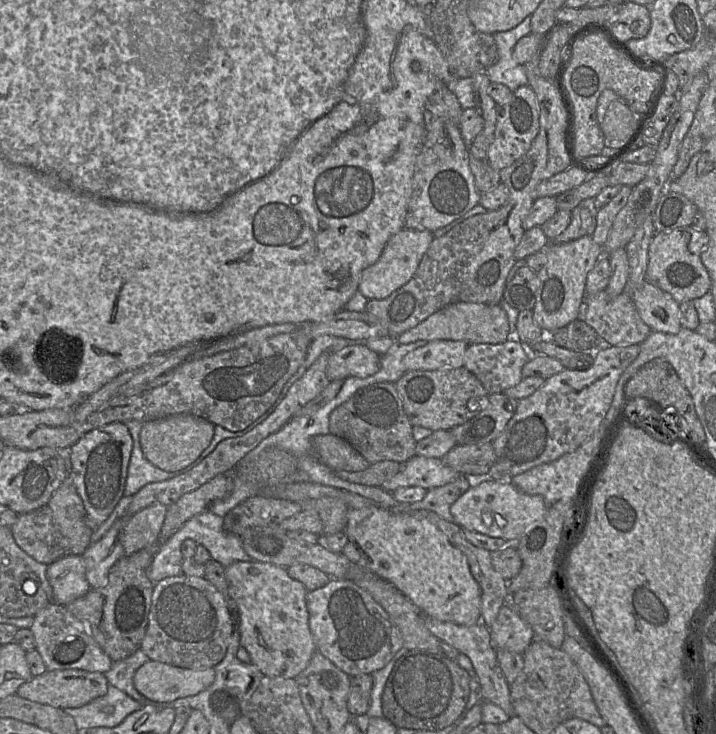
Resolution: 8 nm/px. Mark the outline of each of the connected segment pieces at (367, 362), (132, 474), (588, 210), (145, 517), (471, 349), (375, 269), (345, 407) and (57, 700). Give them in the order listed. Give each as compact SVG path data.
M354 344L331 354L327 367L330 381L348 377L366 378L378 372L380 355L364 344Z
M137 420L125 422L133 440L133 450L125 484L125 496L134 496L149 483L161 482L179 476L184 471L166 472L153 465L143 454L140 445L140 432L143 423Z
M595 198L583 200L571 212L569 226L555 239L550 239L553 244L568 243L583 236L592 236L596 228L597 212Z
M152 504L127 520L120 533L125 555L136 553L158 541L166 512L166 505Z
M507 339L498 344L470 344L464 355L464 367L480 380L489 394L503 393L521 382L522 369L529 359L526 345Z
M404 227L388 240L378 261L362 271L359 283L361 294L368 300L382 300L405 285L414 276L434 238L434 233L429 230Z
M381 382L357 390L348 401L331 412L329 430L331 434L348 441L370 464L384 460L406 463L416 455L413 425L404 411L396 383Z
M74 669L55 670L33 676L18 688L16 695L55 708L77 708L84 706L95 698L104 696L107 693L108 686L109 682L105 673Z

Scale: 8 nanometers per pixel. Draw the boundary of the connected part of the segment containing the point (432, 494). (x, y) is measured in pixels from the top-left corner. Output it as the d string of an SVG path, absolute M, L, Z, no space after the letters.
M460 475L456 480L444 486L427 490L426 496L419 502L411 503L411 509L425 509L438 514L448 522L454 523L451 505L471 487L466 476Z

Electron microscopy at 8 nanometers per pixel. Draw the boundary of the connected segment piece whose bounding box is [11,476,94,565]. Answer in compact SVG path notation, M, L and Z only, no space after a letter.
M69 476L46 505L29 513L19 514L11 530L15 542L23 551L36 561L50 565L66 556L82 556L91 545L94 528L87 521L83 501Z

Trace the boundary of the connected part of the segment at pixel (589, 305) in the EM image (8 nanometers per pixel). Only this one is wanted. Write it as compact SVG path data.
M605 290L594 296L586 296L585 294L583 313L579 319L583 319L595 330L599 338L611 346L640 345L652 332L641 319L628 292L623 292L615 298L610 298Z

